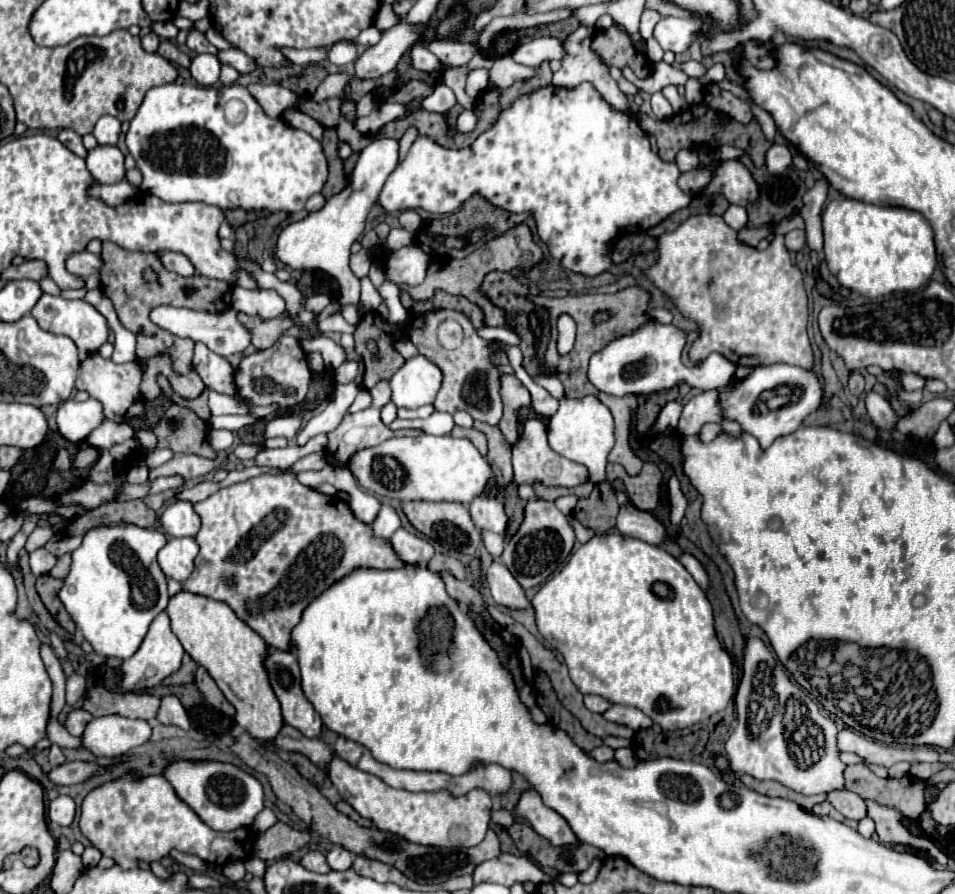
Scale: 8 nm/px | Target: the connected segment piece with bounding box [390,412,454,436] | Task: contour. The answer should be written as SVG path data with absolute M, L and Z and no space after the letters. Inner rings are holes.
M434 412L426 420L400 420L400 418L396 418L390 424L390 430L400 430L400 428L422 428L426 434L442 436L442 434L450 434L452 432L454 420L446 412Z

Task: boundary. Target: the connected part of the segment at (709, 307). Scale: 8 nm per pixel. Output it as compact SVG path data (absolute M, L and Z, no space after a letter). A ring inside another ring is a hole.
M696 214L682 222L674 232L666 232L658 238L660 258L646 274L672 296L680 312L702 326L700 338L690 348L690 360L702 362L708 354L720 352L736 366L762 366L786 362L802 368L812 368L812 348L806 334L808 324L808 298L800 268L792 262L790 252L784 246L784 236L776 234L766 250L756 250L740 244L736 230L732 230L722 216Z

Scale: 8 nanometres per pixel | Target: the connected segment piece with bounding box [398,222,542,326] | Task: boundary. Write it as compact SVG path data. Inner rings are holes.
M520 222L516 226L512 226L510 230L506 230L504 234L492 238L490 242L486 242L482 248L474 250L470 256L462 258L462 260L448 260L448 262L432 262L428 272L426 272L426 280L418 286L398 286L400 290L408 292L412 296L412 300L416 302L428 302L434 298L436 290L444 290L448 294L456 294L456 296L464 296L470 302L478 304L484 312L484 324L486 326L506 326L504 320L504 312L496 306L492 306L482 294L480 294L480 284L484 280L484 276L492 270L512 270L512 268L526 268L526 264L534 266L538 260L542 258L542 250L538 248L538 244L534 244L532 240L532 230L526 222Z

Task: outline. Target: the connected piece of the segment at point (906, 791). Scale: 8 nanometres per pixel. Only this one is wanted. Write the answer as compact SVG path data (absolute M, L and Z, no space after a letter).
M854 764L846 766L844 770L844 788L850 792L856 792L864 800L876 800L880 806L894 806L904 818L916 820L924 812L924 780L918 780L914 776L906 776L902 780L894 778L878 778L866 764Z

